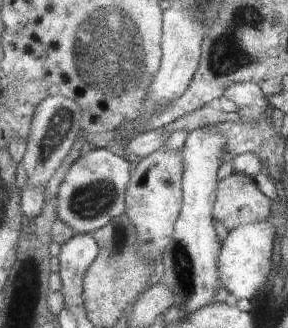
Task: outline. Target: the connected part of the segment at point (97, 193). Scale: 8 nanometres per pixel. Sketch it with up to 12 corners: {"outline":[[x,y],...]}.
{"outline":[[88,148],[71,166],[58,215],[94,234],[126,214],[133,158]]}

